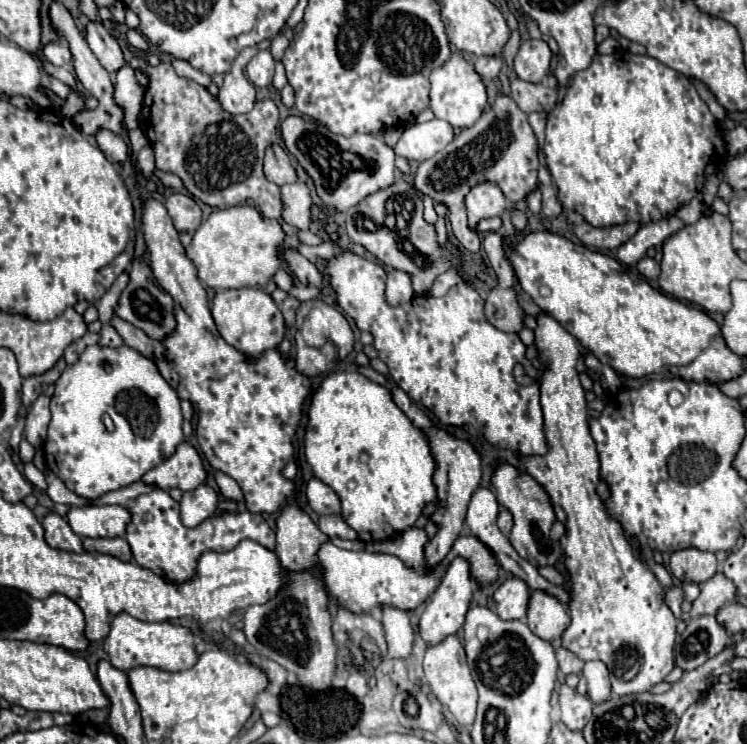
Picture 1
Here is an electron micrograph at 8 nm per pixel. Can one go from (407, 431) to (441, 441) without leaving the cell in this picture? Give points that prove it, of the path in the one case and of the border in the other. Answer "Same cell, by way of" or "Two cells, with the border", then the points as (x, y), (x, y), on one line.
Two cells, with the border (397, 406), (429, 438), (431, 450), (433, 451), (433, 456), (435, 456), (435, 462), (437, 462), (437, 469)

